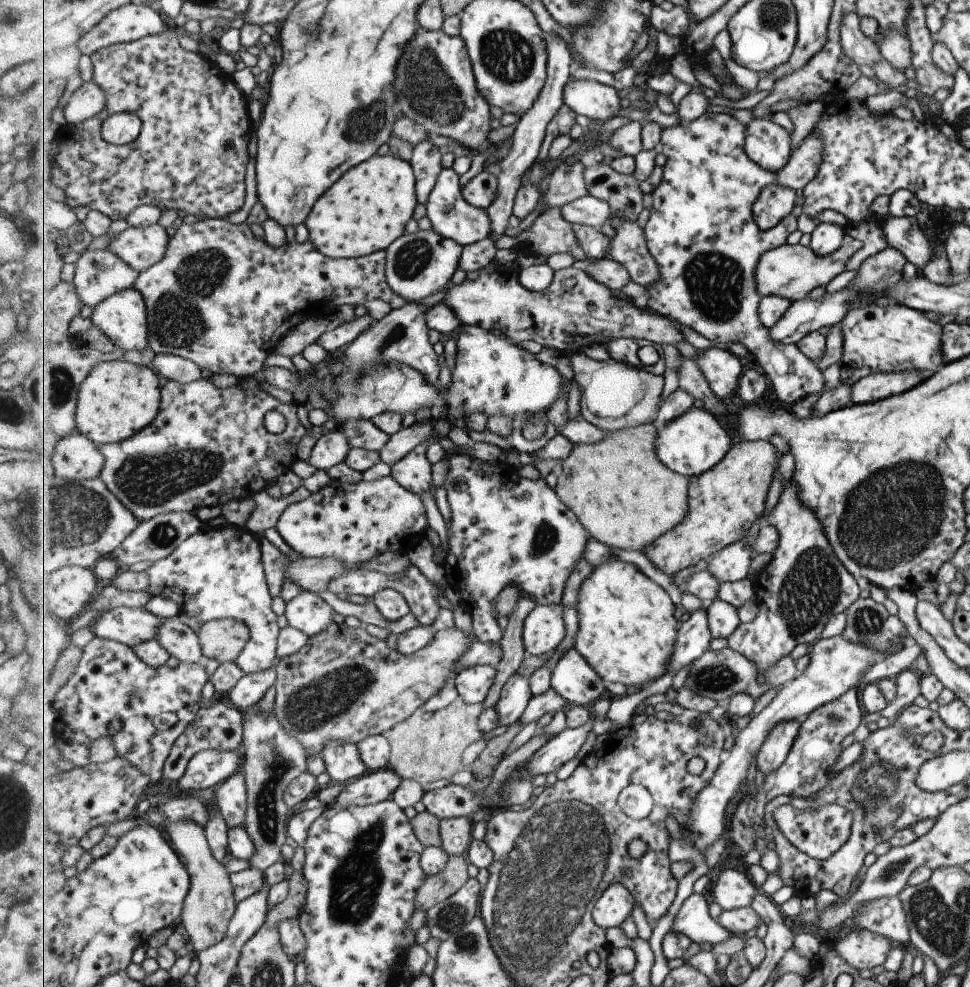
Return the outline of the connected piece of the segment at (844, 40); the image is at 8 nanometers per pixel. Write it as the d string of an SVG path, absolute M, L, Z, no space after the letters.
M845 13L840 20L841 50L856 64L872 67L882 60L878 46L859 31L858 16Z

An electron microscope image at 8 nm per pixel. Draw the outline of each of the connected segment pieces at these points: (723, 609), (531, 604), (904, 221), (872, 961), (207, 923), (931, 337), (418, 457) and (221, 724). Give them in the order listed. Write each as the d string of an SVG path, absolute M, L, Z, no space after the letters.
M717 598L707 609L711 639L727 640L739 628L741 620L737 614L737 607L730 602Z
M523 594L520 595L517 608L510 616L500 644L504 648L504 657L496 666L498 670L496 683L489 691L489 696L486 696L486 699L482 702L485 709L496 708L503 687L509 682L511 676L518 672L525 660L524 623L536 606L537 604L533 599L525 597Z
M886 214L876 217L876 225L881 229L886 246L903 254L907 262L919 269L934 255L935 248L930 248L921 233L914 217L897 217Z
M854 929L834 944L834 952L854 969L871 970L873 966L885 962L893 945L884 936L865 929Z
M169 820L167 832L173 848L179 853L192 875L192 888L184 904L183 926L195 954L207 951L219 944L227 935L228 928L236 915L237 900L231 874L227 866L219 862L219 853L209 848L205 827L193 821L174 822Z
M869 303L849 310L840 320L843 344L840 382L851 386L871 373L898 373L931 370L944 362L941 350L942 325L933 323L922 312L905 305L877 306Z
M412 450L403 460L392 466L392 475L412 493L433 492L434 470L425 452Z
M224 698L211 707L205 707L200 710L197 720L193 722L176 740L176 744L169 753L168 762L165 763L164 778L178 780L185 774L191 759L198 753L207 749L217 749L222 751L237 751L243 747L244 740L244 713L229 704Z

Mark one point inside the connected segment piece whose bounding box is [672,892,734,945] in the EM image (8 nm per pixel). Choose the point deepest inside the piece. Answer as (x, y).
(694, 920)

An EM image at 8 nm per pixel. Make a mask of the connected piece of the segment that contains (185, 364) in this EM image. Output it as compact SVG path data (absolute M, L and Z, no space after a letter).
M158 355L157 372L160 372L168 381L177 381L183 384L200 381L205 378L204 369L192 360L175 355Z

